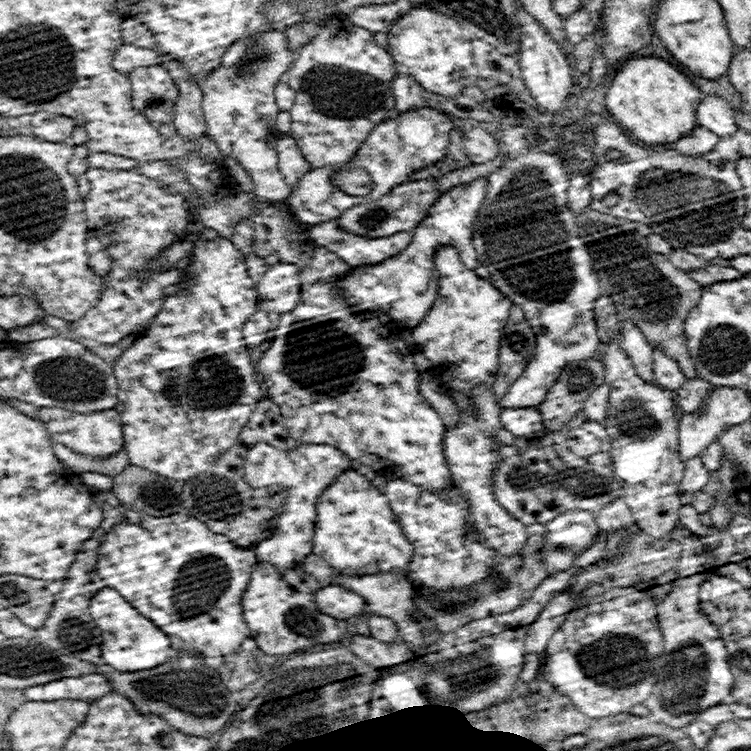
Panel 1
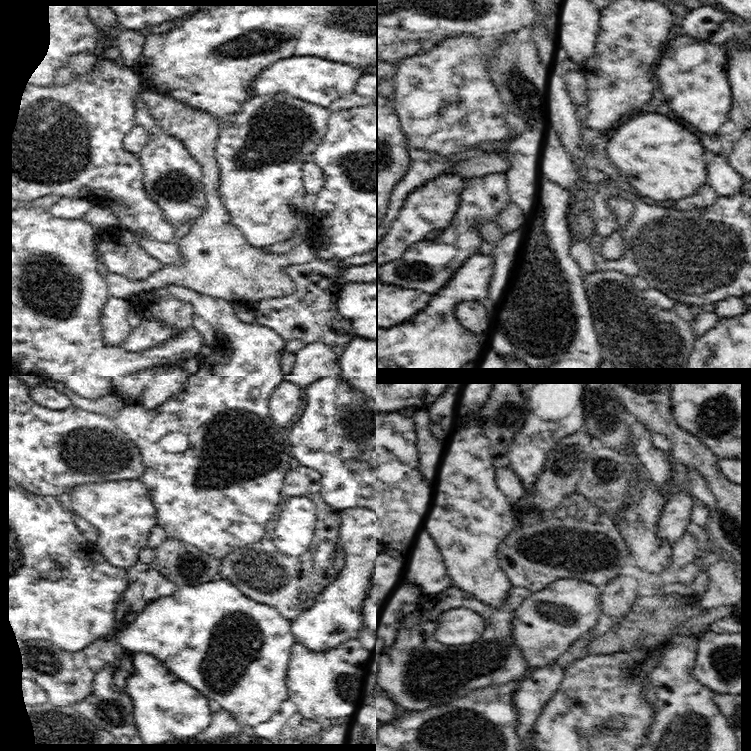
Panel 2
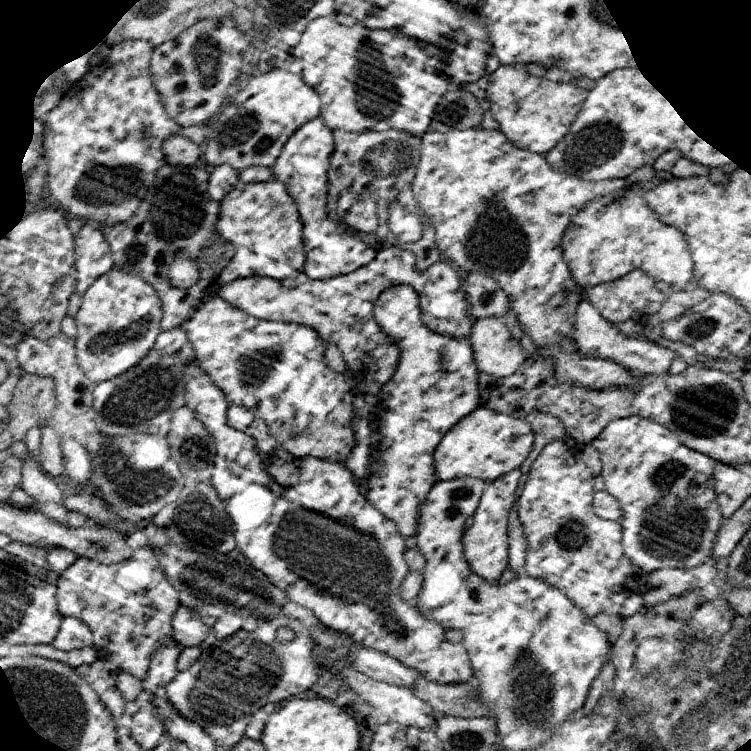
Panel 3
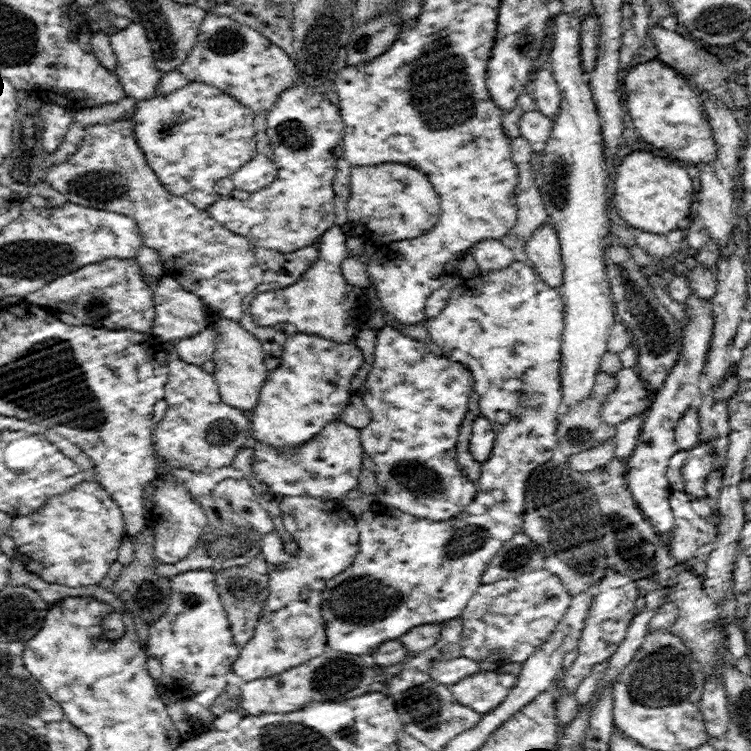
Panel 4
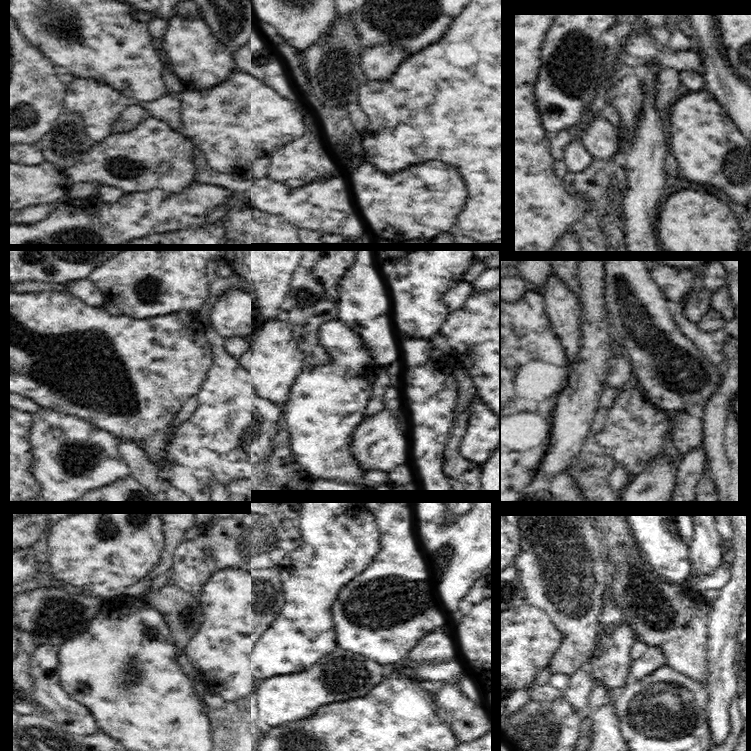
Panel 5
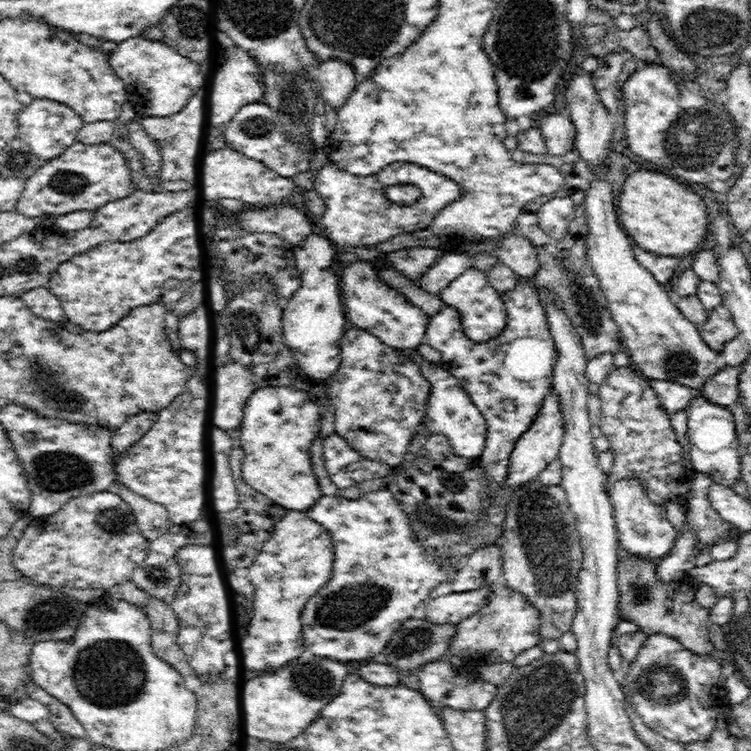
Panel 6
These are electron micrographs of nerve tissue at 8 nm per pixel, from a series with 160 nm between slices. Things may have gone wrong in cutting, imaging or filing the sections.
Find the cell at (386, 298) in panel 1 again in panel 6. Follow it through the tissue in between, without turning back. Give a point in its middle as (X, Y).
(279, 424)

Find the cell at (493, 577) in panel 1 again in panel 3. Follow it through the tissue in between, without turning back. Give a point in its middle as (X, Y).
(175, 217)

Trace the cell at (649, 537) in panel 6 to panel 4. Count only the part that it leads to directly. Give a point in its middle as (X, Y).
(646, 471)

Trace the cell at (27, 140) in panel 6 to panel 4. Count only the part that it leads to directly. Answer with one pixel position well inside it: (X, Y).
(57, 120)

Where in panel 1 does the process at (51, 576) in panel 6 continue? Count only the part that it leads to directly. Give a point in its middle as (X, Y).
(100, 434)

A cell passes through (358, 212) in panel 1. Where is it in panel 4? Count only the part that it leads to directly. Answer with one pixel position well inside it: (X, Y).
(426, 104)

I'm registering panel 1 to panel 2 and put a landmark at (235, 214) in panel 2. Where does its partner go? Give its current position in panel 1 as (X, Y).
(210, 136)

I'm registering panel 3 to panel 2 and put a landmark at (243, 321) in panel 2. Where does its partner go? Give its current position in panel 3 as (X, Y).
(575, 351)

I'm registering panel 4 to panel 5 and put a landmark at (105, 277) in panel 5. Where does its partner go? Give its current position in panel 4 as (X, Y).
(57, 289)

